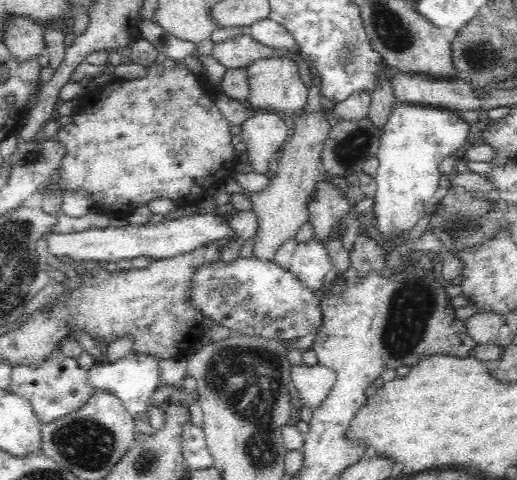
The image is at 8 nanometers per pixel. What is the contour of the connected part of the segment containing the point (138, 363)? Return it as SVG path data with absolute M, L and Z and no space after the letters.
M131 349L125 356L117 358L113 362L106 364L99 364L93 366L90 370L91 384L95 388L107 388L119 398L119 402L129 411L136 419L142 414L147 402L152 396L153 392L160 386L163 381L163 371L161 368L162 360L156 356L156 352L137 352Z

